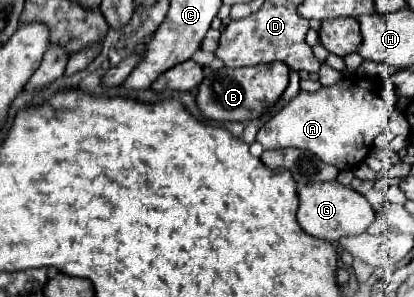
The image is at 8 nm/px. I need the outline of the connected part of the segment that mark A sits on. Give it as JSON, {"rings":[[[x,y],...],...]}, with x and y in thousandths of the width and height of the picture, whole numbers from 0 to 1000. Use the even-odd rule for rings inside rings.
{"rings":[[[833,263],[809,290],[766,310],[722,310],[679,377],[669,377],[621,451],[640,505],[722,498],[746,505],[780,545],[819,572],[857,566],[901,498],[906,465],[935,438],[935,397],[954,370],[959,316],[949,296],[906,296],[886,263]]]}

